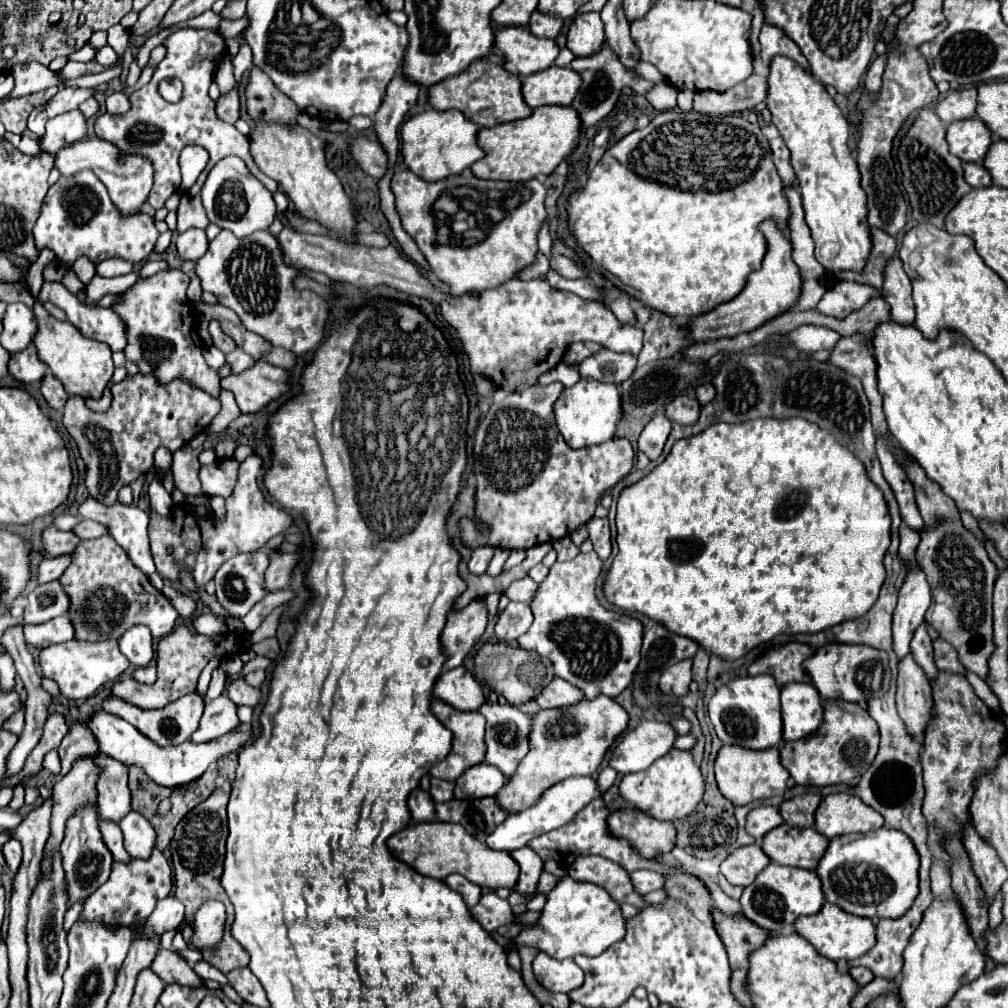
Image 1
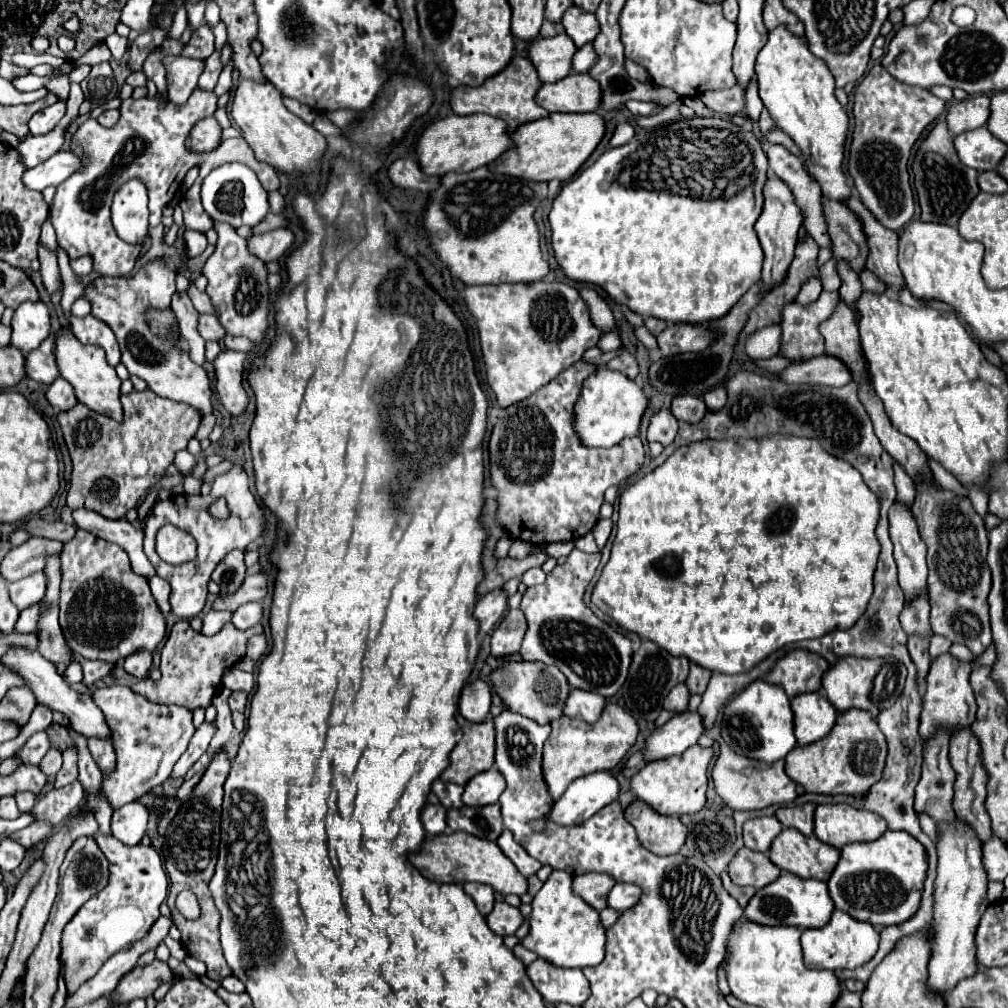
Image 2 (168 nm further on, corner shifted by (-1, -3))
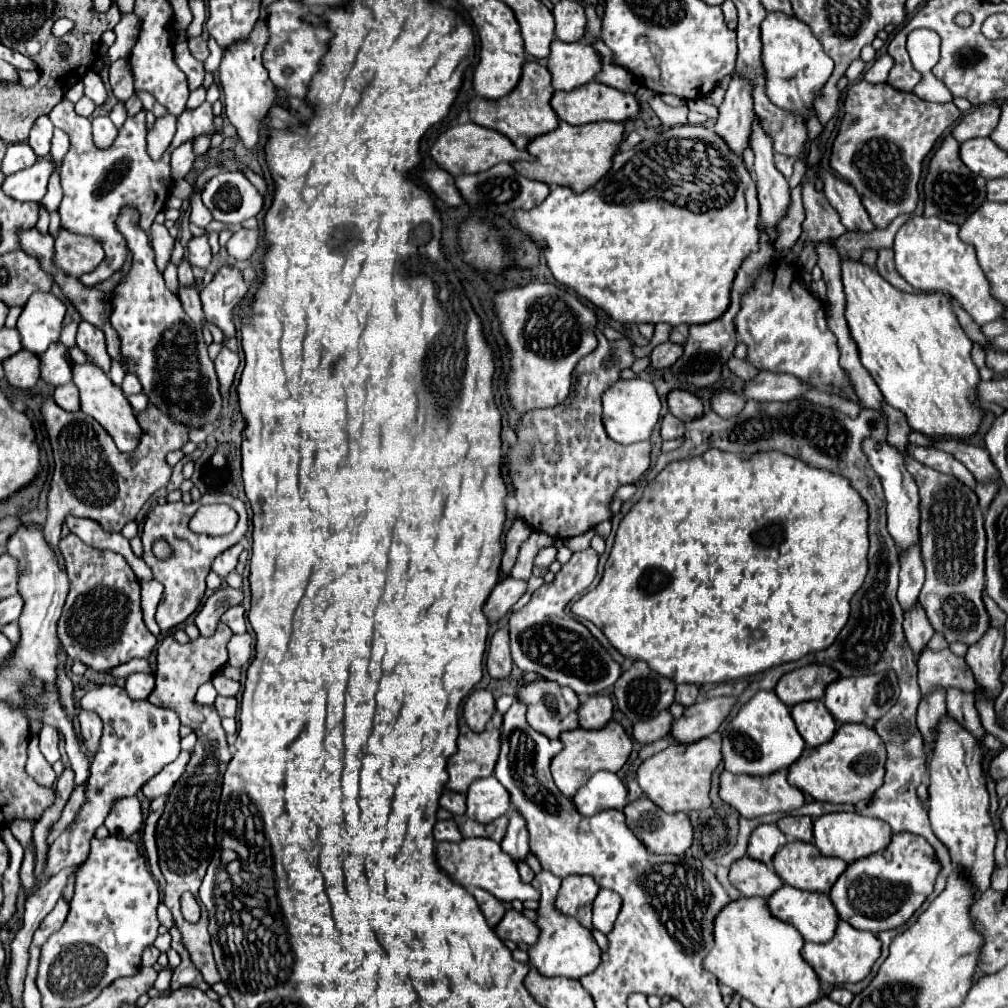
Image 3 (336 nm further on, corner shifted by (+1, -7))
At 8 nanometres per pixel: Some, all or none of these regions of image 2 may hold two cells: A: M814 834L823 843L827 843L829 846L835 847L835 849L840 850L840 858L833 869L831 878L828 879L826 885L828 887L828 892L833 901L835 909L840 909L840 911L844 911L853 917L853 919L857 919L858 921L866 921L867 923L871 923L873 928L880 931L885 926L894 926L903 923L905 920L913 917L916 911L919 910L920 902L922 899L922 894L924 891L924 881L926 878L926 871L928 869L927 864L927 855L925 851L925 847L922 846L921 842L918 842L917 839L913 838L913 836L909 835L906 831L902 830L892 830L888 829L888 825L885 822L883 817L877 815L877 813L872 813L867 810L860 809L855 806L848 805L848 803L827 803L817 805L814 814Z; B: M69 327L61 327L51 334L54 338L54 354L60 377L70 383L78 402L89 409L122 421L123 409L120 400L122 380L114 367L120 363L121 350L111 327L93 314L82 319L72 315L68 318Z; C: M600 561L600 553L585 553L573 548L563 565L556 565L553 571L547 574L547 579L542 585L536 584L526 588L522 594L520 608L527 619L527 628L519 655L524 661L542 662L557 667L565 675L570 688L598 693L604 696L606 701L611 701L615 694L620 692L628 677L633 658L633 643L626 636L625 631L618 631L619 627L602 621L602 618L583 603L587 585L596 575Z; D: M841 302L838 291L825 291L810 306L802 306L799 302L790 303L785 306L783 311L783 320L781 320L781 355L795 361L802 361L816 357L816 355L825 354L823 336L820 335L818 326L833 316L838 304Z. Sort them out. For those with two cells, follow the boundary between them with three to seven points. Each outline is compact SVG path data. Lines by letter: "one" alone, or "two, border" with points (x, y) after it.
A: two, border (887, 829), (873, 840), (848, 842), (840, 850)
B: two, border (69, 326), (72, 333), (81, 342), (99, 346), (104, 351), (106, 361), (113, 367)
C: one
D: one

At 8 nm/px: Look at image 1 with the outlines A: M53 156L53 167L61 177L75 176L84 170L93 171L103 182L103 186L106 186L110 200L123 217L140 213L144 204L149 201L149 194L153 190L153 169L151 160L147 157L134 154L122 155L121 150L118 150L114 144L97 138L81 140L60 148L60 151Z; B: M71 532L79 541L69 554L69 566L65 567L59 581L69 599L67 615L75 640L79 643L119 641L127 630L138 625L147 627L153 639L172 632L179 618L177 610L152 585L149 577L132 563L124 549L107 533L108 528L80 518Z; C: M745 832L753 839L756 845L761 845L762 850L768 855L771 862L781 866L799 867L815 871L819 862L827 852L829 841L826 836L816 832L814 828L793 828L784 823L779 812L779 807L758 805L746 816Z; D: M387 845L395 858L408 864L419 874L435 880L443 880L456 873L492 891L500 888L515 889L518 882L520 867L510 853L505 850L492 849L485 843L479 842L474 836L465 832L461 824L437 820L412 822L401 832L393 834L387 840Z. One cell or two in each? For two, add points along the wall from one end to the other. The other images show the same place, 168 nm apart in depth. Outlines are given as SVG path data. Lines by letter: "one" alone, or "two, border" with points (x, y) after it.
A: one
B: two, border (107, 533), (97, 537), (79, 539)
C: two, border (783, 823), (770, 829), (760, 840), (761, 844)
D: one

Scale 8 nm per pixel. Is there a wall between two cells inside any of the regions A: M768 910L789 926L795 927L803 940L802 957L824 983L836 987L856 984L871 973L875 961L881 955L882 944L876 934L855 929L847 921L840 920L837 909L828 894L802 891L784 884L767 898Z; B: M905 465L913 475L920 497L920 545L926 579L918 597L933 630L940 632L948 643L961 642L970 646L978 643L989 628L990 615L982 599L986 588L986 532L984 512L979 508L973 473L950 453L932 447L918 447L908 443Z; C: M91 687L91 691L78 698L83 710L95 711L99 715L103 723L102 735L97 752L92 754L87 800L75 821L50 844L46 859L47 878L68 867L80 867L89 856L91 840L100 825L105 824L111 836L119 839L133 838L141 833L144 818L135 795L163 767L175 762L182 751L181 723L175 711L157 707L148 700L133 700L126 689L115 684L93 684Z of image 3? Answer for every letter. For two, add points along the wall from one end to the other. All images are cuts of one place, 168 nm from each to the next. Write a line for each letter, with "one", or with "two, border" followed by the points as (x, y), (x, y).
A: two, border (840, 920), (836, 924), (836, 929), (832, 936), (825, 942), (806, 942)
B: two, border (906, 456), (912, 456), (939, 471), (950, 473), (973, 489)
C: two, border (134, 796), (126, 795), (117, 798), (104, 818), (104, 823)

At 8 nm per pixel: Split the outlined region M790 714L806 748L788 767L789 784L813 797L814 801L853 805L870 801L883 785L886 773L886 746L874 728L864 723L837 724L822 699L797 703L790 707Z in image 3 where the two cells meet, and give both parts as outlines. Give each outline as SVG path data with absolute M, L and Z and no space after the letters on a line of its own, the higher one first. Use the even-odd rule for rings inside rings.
M823 700L803 701L790 707L790 714L806 747L820 747L833 737L837 722Z
M864 723L837 724L833 737L820 747L806 747L799 759L788 767L790 785L799 788L814 801L835 804L859 804L870 801L883 785L886 746L874 728Z

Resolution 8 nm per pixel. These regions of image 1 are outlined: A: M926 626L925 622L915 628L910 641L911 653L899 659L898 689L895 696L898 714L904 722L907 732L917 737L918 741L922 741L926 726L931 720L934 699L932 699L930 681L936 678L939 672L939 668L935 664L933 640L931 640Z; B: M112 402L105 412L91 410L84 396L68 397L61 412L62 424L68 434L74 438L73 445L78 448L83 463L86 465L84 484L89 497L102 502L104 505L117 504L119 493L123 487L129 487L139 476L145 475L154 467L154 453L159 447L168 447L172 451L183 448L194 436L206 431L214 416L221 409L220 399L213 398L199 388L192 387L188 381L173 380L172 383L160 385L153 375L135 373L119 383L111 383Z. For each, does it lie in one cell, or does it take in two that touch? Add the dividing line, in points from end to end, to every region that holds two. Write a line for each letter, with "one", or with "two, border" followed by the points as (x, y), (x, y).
A: two, border (912, 653), (915, 661), (922, 668), (929, 681)
B: one

